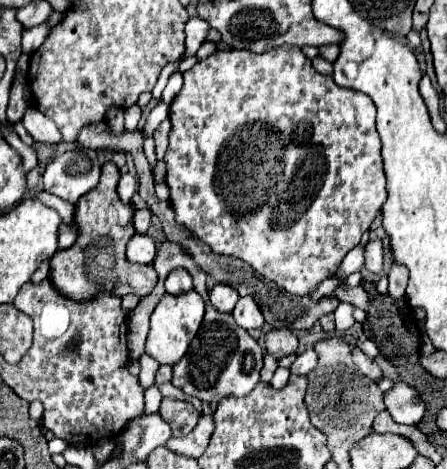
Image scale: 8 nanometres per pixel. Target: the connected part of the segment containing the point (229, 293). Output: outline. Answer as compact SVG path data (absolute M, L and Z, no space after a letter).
M216 283L216 285L210 289L210 303L214 303L214 307L216 307L218 311L230 313L238 299L240 299L240 295L238 295L232 287L228 287L228 285Z

